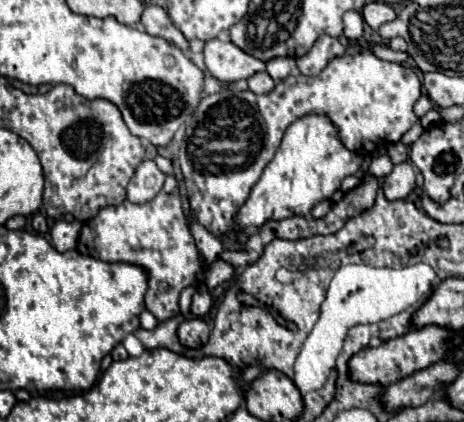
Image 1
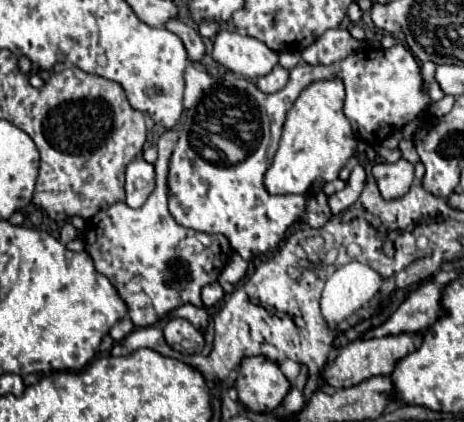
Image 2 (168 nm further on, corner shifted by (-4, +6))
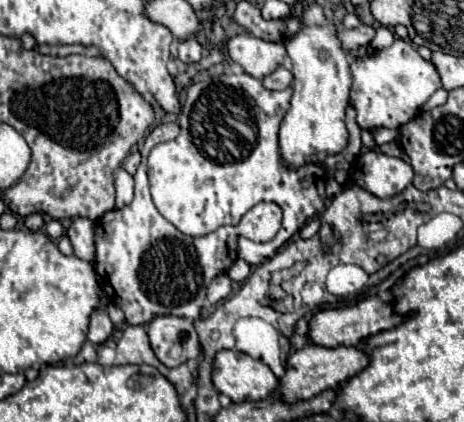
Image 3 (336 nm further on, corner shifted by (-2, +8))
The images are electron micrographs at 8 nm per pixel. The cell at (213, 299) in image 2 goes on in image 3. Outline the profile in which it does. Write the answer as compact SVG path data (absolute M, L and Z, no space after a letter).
M220 274L216 276L212 282L210 282L210 288L208 288L208 300L212 304L218 304L220 300L228 298L228 294L232 292L232 284L230 284L230 278L226 274Z

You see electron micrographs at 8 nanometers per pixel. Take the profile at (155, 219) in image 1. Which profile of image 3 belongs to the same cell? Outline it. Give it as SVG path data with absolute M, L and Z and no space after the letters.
M176 122L158 124L142 148L142 164L134 174L136 190L134 200L122 210L110 210L98 220L96 230L96 258L94 268L98 274L100 288L112 304L116 304L128 324L144 326L154 316L172 314L196 320L206 300L206 288L210 280L224 274L234 260L238 232L234 226L222 226L202 238L192 238L178 232L154 206L146 176L146 160L150 150L160 144L174 140L180 128Z

